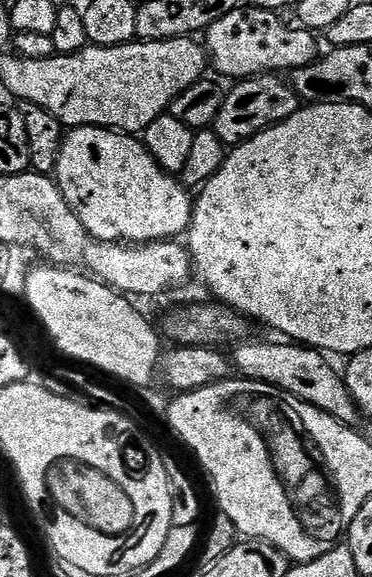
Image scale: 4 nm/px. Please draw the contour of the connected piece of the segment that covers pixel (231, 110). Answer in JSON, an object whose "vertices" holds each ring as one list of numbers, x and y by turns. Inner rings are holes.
{"vertices":[[276,74,249,76,233,83,224,93,222,110,218,110,214,125,218,138,225,146,235,146,256,136,262,130,290,118,302,106,300,95,287,79]]}

